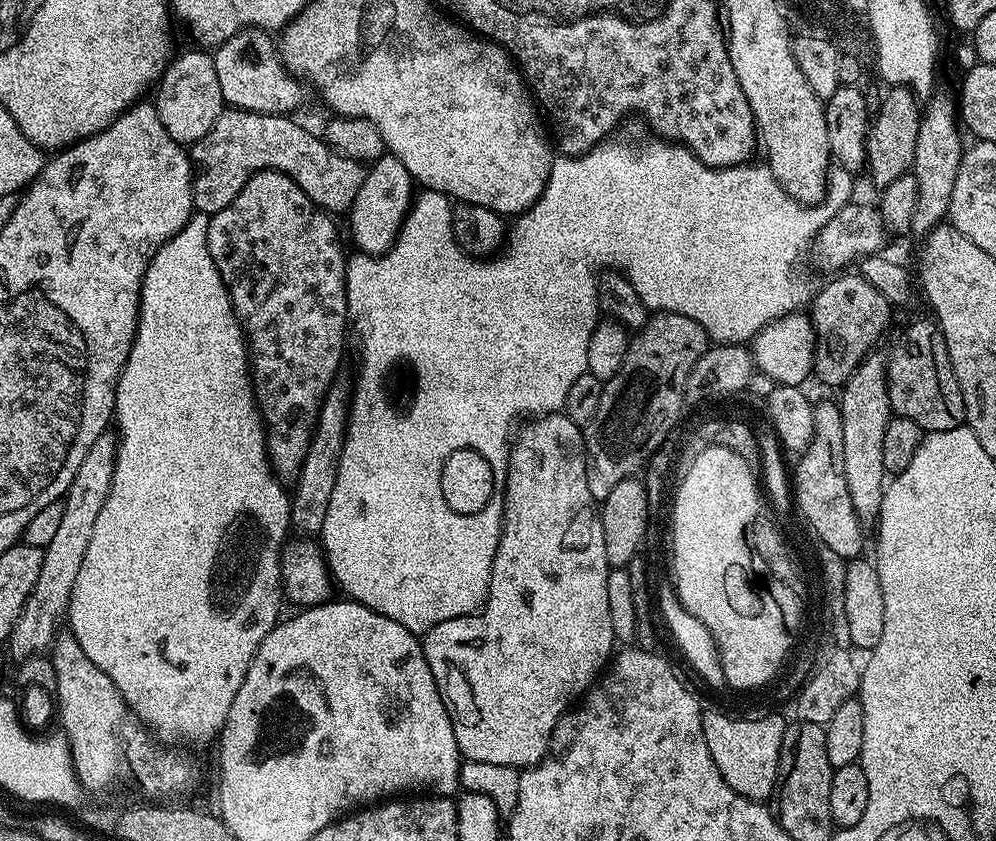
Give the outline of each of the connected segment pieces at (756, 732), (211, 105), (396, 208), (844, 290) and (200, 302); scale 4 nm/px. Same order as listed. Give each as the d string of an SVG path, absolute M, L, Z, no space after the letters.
M708 710L702 715L702 732L710 758L714 758L714 766L718 766L724 781L748 800L768 802L773 799L776 790L786 720L764 720L761 715L757 719L760 724L752 724L749 719L736 724L735 721L723 719L723 716L716 717Z
M193 49L182 55L179 53L169 61L158 82L158 94L154 97L158 118L167 134L185 146L194 145L204 138L226 107L214 68L215 57L209 51Z
M385 154L371 165L362 190L358 190L348 211L350 234L363 255L384 255L399 239L400 227L411 205L412 188L412 177L395 156Z
M844 272L833 277L826 286L821 285L810 305L810 317L816 333L813 371L828 386L836 388L844 385L867 356L875 351L875 346L885 334L892 318L893 305L876 286L858 272Z
M194 214L194 215L192 215L192 216L191 216L191 217L190 217L190 219L188 219L188 221L187 221L187 222L186 222L186 226L185 226L185 227L184 227L184 228L183 228L183 229L182 229L182 230L181 230L181 231L180 231L180 232L179 232L179 233L178 233L178 234L174 234L174 235L173 235L173 236L171 236L171 238L169 238L169 240L166 240L166 241L165 241L165 242L164 242L164 244L163 244L163 246L161 246L161 247L160 247L160 249L159 249L159 250L158 250L158 251L156 251L156 256L155 256L155 258L154 258L154 259L152 259L152 260L149 260L149 262L148 262L148 268L147 268L147 269L146 269L146 270L145 270L145 272L144 272L144 282L143 282L143 284L141 284L141 286L140 286L140 318L139 318L139 321L138 321L138 323L137 323L137 325L136 325L136 340L135 340L135 341L134 341L134 343L132 343L132 349L131 349L131 350L130 350L130 354L129 354L129 355L128 355L128 361L127 361L127 362L126 362L126 363L124 363L124 371L123 371L123 372L121 372L121 374L120 374L120 379L119 379L119 380L117 380L117 381L116 381L116 411L115 411L115 413L114 413L114 424L115 424L115 427L117 427L117 426L118 426L118 427L120 427L120 432L119 432L119 431L118 431L118 447L117 447L117 450L116 450L116 469L115 469L115 470L114 470L114 482L113 482L113 483L112 483L112 485L111 485L111 486L110 486L110 494L109 494L109 495L108 495L108 497L107 497L107 498L106 498L106 506L102 506L102 514L98 514L98 522L94 522L94 534L90 534L90 546L89 546L89 547L88 547L88 549L87 549L87 550L86 550L86 558L82 558L82 566L81 566L81 567L80 567L80 569L79 569L79 570L78 570L78 578L77 578L77 579L76 579L76 581L75 581L75 582L74 582L74 590L73 590L73 591L72 591L72 596L71 596L71 597L70 597L70 599L68 599L68 611L67 611L67 613L66 613L66 624L67 624L67 627L68 627L68 628L69 628L69 629L70 629L70 631L71 631L71 633L72 633L72 635L73 635L73 636L75 636L75 638L76 638L76 641L77 641L77 642L79 642L79 644L80 644L80 645L81 645L81 646L82 646L82 650L86 650L86 658L90 658L90 662L94 662L94 666L98 666L98 670L102 670L102 671L103 671L103 672L105 672L105 674L106 674L106 675L107 675L107 676L108 676L108 677L109 677L109 678L110 678L110 682L114 682L114 686L115 686L115 687L116 687L116 689L118 689L118 690L119 690L119 692L120 692L120 693L121 693L121 694L122 694L122 698L123 698L123 699L124 699L124 700L125 700L125 702L127 702L127 703L128 703L128 710L129 710L129 712L132 712L132 713L133 713L133 714L134 714L134 715L135 715L135 716L136 716L136 719L137 719L137 720L139 720L139 721L140 721L140 723L141 723L141 724L143 724L143 725L144 725L144 727L145 727L145 728L147 728L147 729L148 729L148 731L149 731L149 732L151 732L151 733L153 733L153 734L155 734L155 735L156 735L156 736L157 736L157 737L159 737L159 739L160 739L160 740L161 740L161 741L164 741L164 742L167 742L167 743L168 743L168 744L169 744L169 745L172 745L172 746L180 746L180 745L176 745L176 744L204 744L204 743L206 743L206 742L207 742L207 740L212 740L212 741L215 741L215 740L216 740L216 739L217 739L217 737L219 737L219 734L220 734L220 731L222 731L222 729L223 729L223 728L224 728L224 723L225 723L225 722L226 722L226 718L227 718L227 717L228 717L228 715L229 715L229 714L230 714L230 706L234 706L234 694L238 694L238 686L242 686L242 682L243 682L243 681L244 681L244 679L245 679L245 678L246 678L246 670L247 670L247 669L248 669L248 667L249 667L249 666L250 666L250 662L251 662L251 661L252 661L252 659L253 659L253 658L254 658L254 654L255 654L255 653L256 653L256 651L257 651L257 650L258 650L258 646L259 646L259 645L260 645L260 643L261 643L261 642L263 642L263 640L264 640L264 639L265 639L265 638L266 638L266 634L267 634L267 633L268 633L268 632L269 632L269 631L270 631L270 629L272 629L272 628L274 628L274 627L276 627L276 625L277 625L277 623L278 623L278 617L279 617L279 616L280 616L280 615L281 615L281 613L280 613L280 614L279 614L279 612L280 612L280 600L281 600L281 601L282 601L282 581L281 581L281 578L280 578L280 561L281 561L281 559L282 559L282 549L283 549L283 548L284 548L284 547L285 547L285 544L286 544L286 539L285 539L285 540L284 540L284 535L286 535L286 534L287 534L287 532L290 532L290 496L289 496L289 493L288 493L288 492L287 492L287 491L286 491L286 492L285 492L285 493L284 493L284 488L283 488L283 486L282 486L282 485L280 485L280 484L283 484L283 483L281 483L281 481L280 481L280 480L279 480L279 479L278 479L278 477L277 477L277 475L276 475L276 473L275 473L275 472L273 472L273 471L272 471L272 465L271 465L271 463L270 463L270 457L269 457L269 454L268 454L268 445L267 445L267 443L266 443L266 425L265 425L265 423L264 423L264 421L263 421L263 419L262 419L262 417L261 417L261 415L260 415L260 409L259 409L259 407L258 407L258 405L257 405L257 403L256 403L256 398L255 398L255 395L254 395L254 385L253 385L253 383L252 383L252 381L251 381L251 379L250 379L250 353L249 353L249 351L248 351L248 349L247 349L247 347L246 347L246 337L245 337L245 334L244 334L244 329L243 329L243 328L241 328L241 326L240 326L240 319L239 319L239 318L237 318L237 317L236 317L236 311L234 311L234 309L233 309L233 308L232 308L232 300L231 300L231 298L229 298L229 296L228 296L228 288L227 288L227 287L226 287L226 285L224 285L224 283L223 283L223 282L222 282L222 278L221 278L221 277L220 277L220 275L219 275L219 274L218 274L218 270L217 270L217 269L216 269L216 267L215 267L215 266L214 266L214 262L213 262L213 261L212 261L212 259L211 259L211 258L210 258L210 250L209 250L209 249L208 249L208 221L209 221L209 217L207 217L207 216L205 216L205 215L203 215L203 214Z

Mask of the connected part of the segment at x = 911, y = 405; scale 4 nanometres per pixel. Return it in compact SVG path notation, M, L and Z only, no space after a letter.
M928 320L914 321L887 357L888 397L892 411L918 422L925 433L954 430L965 423L962 390L951 368L946 338L940 325Z

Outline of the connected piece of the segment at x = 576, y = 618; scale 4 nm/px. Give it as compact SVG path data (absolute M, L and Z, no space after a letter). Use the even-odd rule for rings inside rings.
M545 414L529 419L525 424L528 425L521 430L520 437L518 432L508 453L508 475L504 477L504 522L500 530L500 541L496 547L496 557L492 563L492 573L488 579L486 603L479 614L447 620L423 633L422 636L424 657L430 666L430 674L434 674L438 694L446 706L449 718L452 719L454 738L460 747L461 757L465 761L488 762L519 770L532 767L548 753L554 726L560 721L561 716L569 711L573 701L583 697L597 677L605 671L614 652L610 606L606 602L606 582L610 565L606 558L598 501L590 494L590 486L586 482L585 433L581 425L575 424L567 414Z

